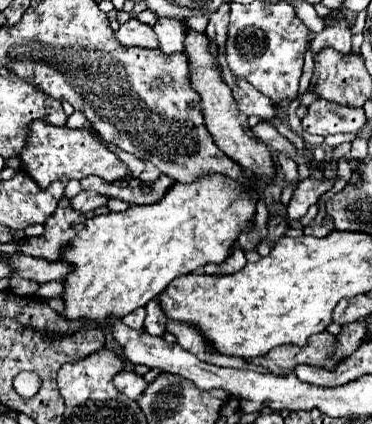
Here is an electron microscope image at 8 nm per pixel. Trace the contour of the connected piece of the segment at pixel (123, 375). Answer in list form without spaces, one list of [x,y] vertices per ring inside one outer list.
[[[120,371],[120,373],[116,373],[114,375],[114,387],[120,391],[120,393],[124,393],[126,397],[130,397],[130,399],[138,399],[140,395],[142,395],[142,391],[146,389],[146,381],[144,381],[144,377],[142,375],[136,375],[134,371]]]

